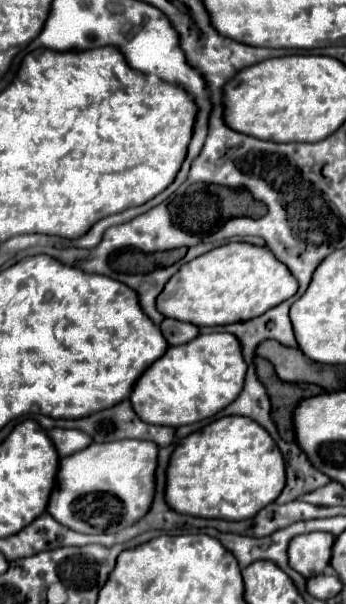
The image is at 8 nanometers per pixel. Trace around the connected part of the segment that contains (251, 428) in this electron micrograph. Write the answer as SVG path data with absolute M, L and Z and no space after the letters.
M221 417L181 439L167 469L165 501L177 513L245 521L273 503L285 487L285 461L257 421Z

